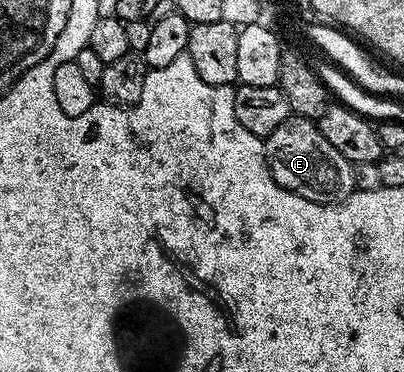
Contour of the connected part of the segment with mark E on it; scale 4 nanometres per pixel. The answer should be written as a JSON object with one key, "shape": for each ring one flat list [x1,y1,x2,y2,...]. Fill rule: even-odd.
{"shape":[[292,114,284,122,280,122,280,126,276,126,276,130,272,130,270,136,265,137,264,143,266,161,272,178,284,190,300,194,300,198,308,198,308,202,317,204,338,204,356,191,350,160,344,158,344,154,340,154,340,150,336,150,336,146,332,146,332,142,328,142,328,138,324,138,324,134,318,129,315,121,305,120,303,116]]}

